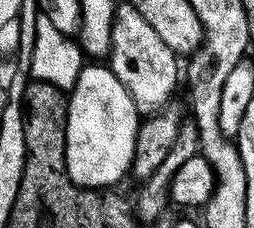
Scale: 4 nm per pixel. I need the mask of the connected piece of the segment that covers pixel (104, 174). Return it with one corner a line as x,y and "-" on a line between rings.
89,62
84,65
75,82
75,86
68,93
69,117
65,131
65,157
67,158
67,174
82,188
96,188
98,190
117,186
124,176
133,167
139,113
127,90
119,82
112,68
102,66
100,63

